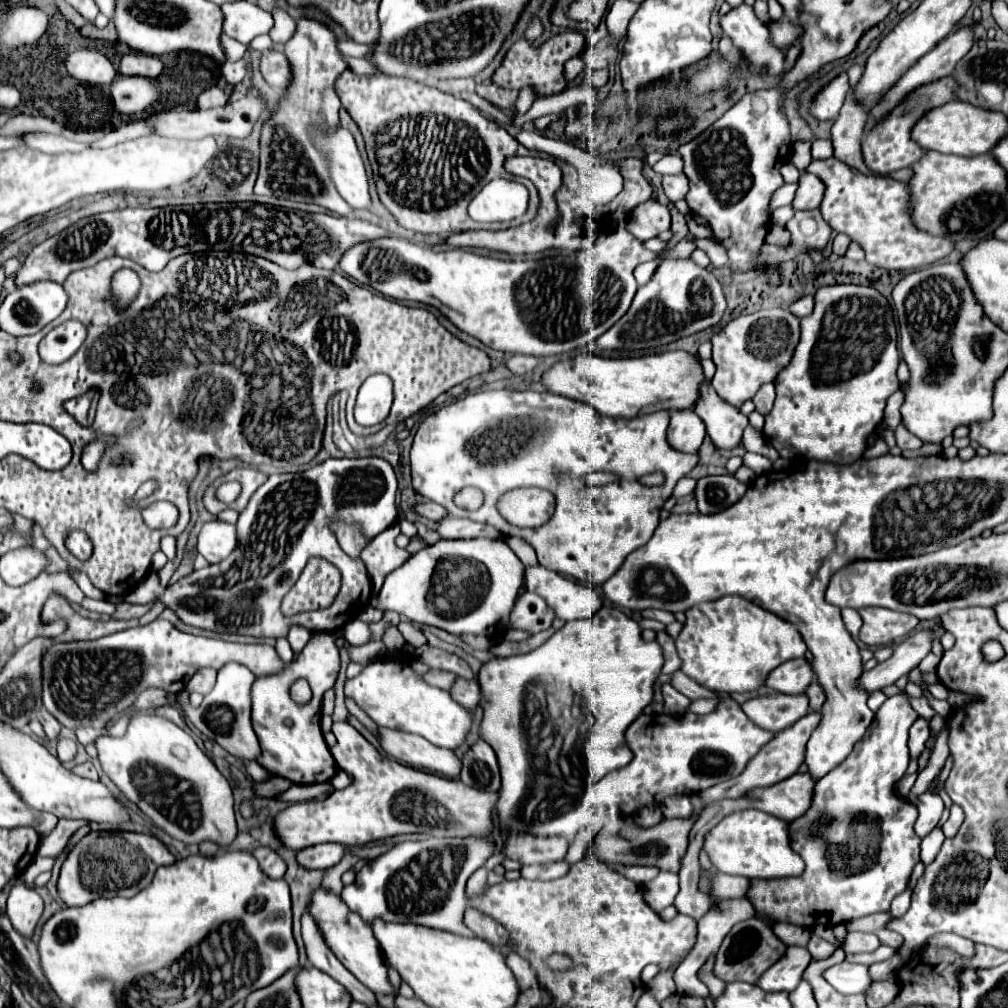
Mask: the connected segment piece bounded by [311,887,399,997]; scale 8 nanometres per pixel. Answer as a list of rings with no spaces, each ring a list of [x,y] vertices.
[[[319,887],[311,897],[311,915],[317,919],[317,925],[325,937],[327,945],[335,953],[335,957],[357,977],[357,981],[361,981],[367,989],[371,989],[371,993],[391,995],[391,997],[399,995],[397,989],[393,987],[393,983],[389,981],[387,963],[381,955],[379,941],[375,939],[373,929],[367,923],[363,923],[357,913],[349,911],[347,905],[341,901],[341,897]]]

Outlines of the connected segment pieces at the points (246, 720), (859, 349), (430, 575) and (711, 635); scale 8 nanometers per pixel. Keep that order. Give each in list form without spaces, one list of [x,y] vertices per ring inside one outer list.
[[[227,663],[217,673],[217,683],[211,693],[205,695],[199,707],[193,707],[189,701],[187,691],[177,693],[177,703],[181,705],[187,719],[213,743],[221,745],[229,755],[237,757],[239,761],[255,761],[261,755],[259,739],[251,725],[251,697],[249,689],[255,681],[255,675],[239,663]]]
[[[823,285],[815,293],[815,309],[809,317],[801,319],[801,339],[799,345],[795,347],[791,365],[787,369],[781,369],[781,375],[775,379],[777,387],[777,397],[773,403],[773,409],[765,415],[765,425],[763,425],[763,435],[765,439],[779,451],[783,459],[819,459],[827,463],[837,463],[837,465],[849,465],[853,461],[859,461],[867,449],[867,439],[871,433],[877,431],[877,427],[883,423],[883,409],[885,401],[891,393],[899,389],[899,379],[897,379],[897,367],[899,367],[899,351],[897,351],[897,329],[893,321],[893,309],[889,301],[875,289],[875,287],[865,287],[865,285]]]
[[[441,539],[435,545],[429,545],[415,555],[411,555],[399,569],[391,571],[385,577],[381,591],[371,599],[371,607],[379,611],[395,611],[405,615],[409,621],[419,625],[433,625],[445,629],[453,635],[485,635],[493,637],[499,631],[499,637],[505,633],[511,617],[511,609],[517,601],[519,589],[523,587],[523,563],[511,551],[503,539]]]
[[[731,595],[731,597],[707,601],[703,605],[695,605],[695,609],[689,609],[685,615],[687,615],[687,621],[675,641],[679,657],[681,657],[681,671],[717,695],[757,691],[759,687],[765,685],[769,673],[775,667],[779,667],[781,663],[785,663],[789,659],[803,657],[807,651],[807,645],[793,623],[783,621],[775,613],[771,613],[743,597]]]

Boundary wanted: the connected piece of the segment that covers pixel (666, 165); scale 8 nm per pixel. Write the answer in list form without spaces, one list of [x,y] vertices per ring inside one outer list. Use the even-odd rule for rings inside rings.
[[[667,153],[667,155],[655,165],[655,171],[661,173],[661,175],[679,173],[679,171],[683,171],[683,159],[679,157],[679,153]]]

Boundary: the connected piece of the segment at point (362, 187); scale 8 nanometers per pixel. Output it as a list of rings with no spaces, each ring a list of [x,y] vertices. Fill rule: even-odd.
[[[337,129],[327,137],[315,133],[315,143],[329,157],[331,179],[341,197],[355,209],[369,209],[369,181],[353,135],[347,129]]]

